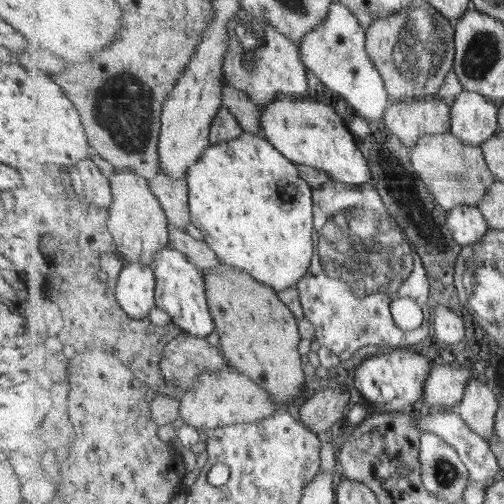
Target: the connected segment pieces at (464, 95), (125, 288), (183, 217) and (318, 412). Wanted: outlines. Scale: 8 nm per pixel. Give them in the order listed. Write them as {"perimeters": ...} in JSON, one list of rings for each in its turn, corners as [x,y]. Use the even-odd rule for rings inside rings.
{"perimeters":[[[[464,90],[451,108],[452,133],[466,145],[481,147],[500,128],[500,108],[482,94]]],[[[128,262],[118,276],[115,297],[131,320],[145,319],[155,308],[156,286],[153,266]]],[[[160,170],[157,176],[149,178],[149,188],[163,205],[167,214],[168,224],[177,226],[181,232],[186,232],[190,220],[190,190],[187,176],[175,178]]],[[[331,389],[320,391],[300,407],[300,420],[313,432],[327,436],[329,424],[343,418],[349,402],[349,392],[333,392]]]]}

